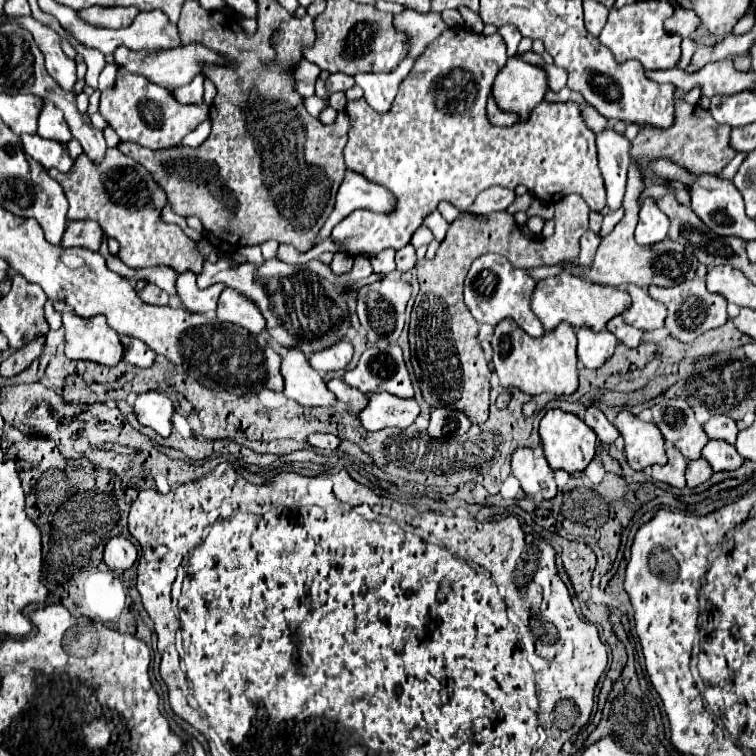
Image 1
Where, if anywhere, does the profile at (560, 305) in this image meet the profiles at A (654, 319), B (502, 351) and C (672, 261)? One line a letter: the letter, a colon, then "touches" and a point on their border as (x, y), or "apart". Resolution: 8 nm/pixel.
A: touches (631, 301)
B: touches (560, 323)
C: touches (593, 281)

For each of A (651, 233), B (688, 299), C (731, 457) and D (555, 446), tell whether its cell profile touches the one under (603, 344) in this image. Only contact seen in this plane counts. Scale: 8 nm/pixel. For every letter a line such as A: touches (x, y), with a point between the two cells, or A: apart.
A: apart
B: apart
C: apart
D: apart

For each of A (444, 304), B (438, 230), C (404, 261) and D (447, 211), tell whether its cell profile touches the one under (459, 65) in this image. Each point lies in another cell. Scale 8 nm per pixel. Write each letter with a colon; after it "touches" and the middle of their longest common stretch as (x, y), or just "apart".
A: touches (580, 196)
B: touches (427, 215)
C: touches (402, 247)
D: touches (450, 203)

